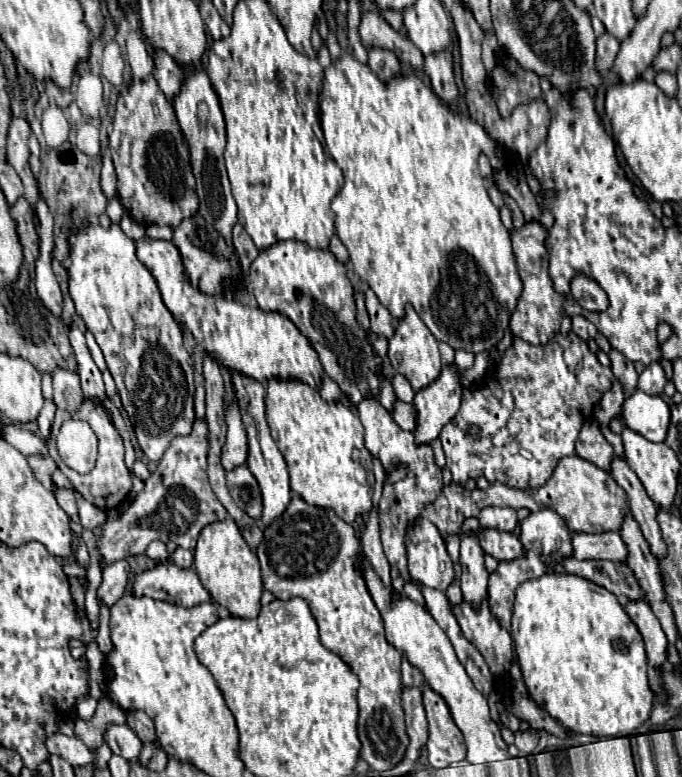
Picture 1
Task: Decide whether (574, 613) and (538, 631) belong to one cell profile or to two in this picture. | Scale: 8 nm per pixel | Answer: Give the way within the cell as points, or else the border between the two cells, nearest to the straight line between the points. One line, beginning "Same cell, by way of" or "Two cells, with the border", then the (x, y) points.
Same cell, by way of (573, 634)

